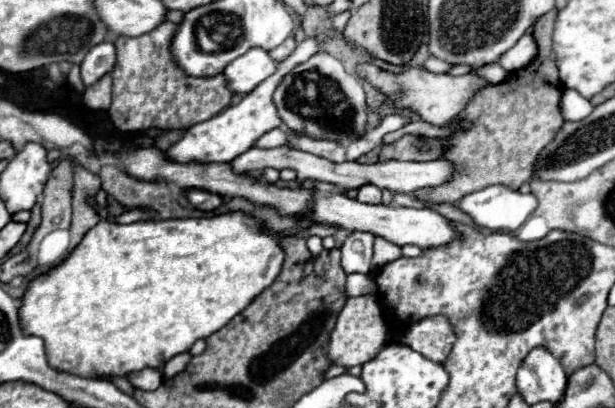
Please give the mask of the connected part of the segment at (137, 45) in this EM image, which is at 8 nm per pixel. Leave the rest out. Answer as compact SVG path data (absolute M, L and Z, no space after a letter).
M163 22L155 30L139 36L127 38L119 36L115 40L117 64L111 72L113 78L113 104L109 116L121 132L137 132L147 128L191 128L197 122L205 122L219 114L231 102L231 92L227 88L225 76L193 78L185 76L171 60L169 42L175 34L175 24Z

